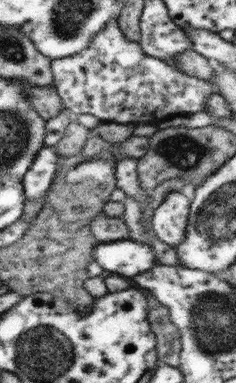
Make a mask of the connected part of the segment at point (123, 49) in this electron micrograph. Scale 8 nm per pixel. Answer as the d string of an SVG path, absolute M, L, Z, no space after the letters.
M111 18L107 25L92 37L85 49L69 57L52 59L51 65L52 83L65 109L72 116L83 113L95 115L101 122L149 124L180 114L203 112L206 111L208 95L217 91L213 82L187 75L171 67L167 61L147 55L139 42L128 40L123 35L115 18Z

